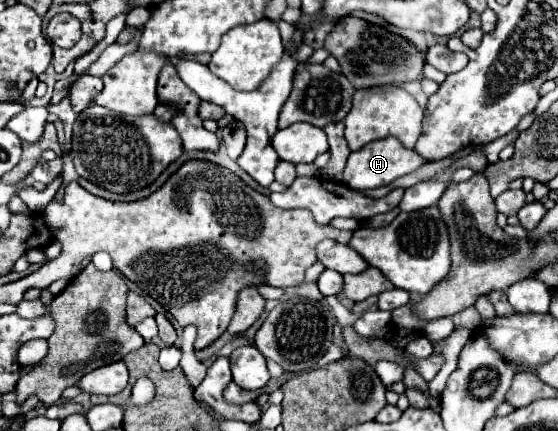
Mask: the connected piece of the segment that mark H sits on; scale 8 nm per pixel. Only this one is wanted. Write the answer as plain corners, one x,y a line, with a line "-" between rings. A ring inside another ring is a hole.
384,137
384,139
378,139
378,141
372,141
372,143
364,145
356,153
350,153
346,169
344,169
344,183
350,189
358,189
358,191
376,189
376,187
390,185
398,177
408,175
408,173
420,169
426,163
428,161
422,155
418,155
414,149
406,149
396,137

